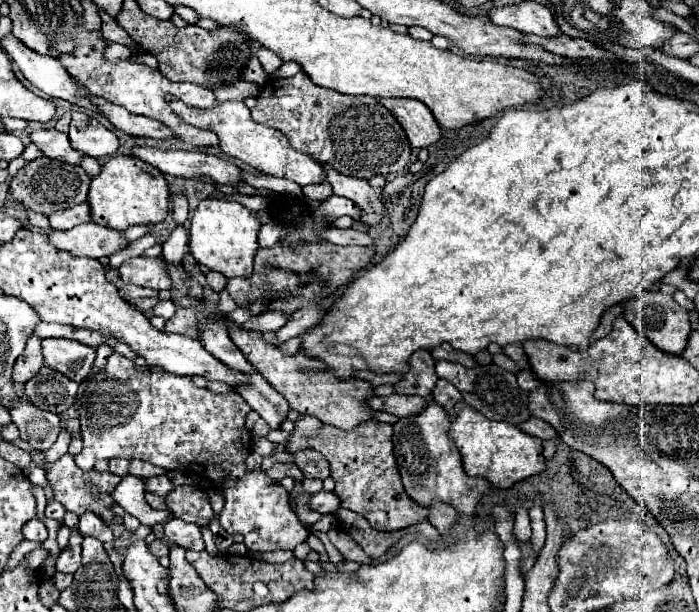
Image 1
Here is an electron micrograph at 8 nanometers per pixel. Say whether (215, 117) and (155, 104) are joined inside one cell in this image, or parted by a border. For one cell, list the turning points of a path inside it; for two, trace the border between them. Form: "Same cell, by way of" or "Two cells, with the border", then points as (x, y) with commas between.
Two cells, with the border (217, 101), (214, 107), (201, 109), (188, 106), (172, 95), (165, 97), (170, 103), (172, 110), (186, 124), (215, 132), (219, 138), (219, 147)

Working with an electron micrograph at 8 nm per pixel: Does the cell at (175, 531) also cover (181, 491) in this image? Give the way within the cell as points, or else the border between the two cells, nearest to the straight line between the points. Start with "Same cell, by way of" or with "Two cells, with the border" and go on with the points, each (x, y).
Two cells, with the border (172, 516), (180, 518), (180, 520), (183, 520), (184, 522), (197, 524), (200, 527)

